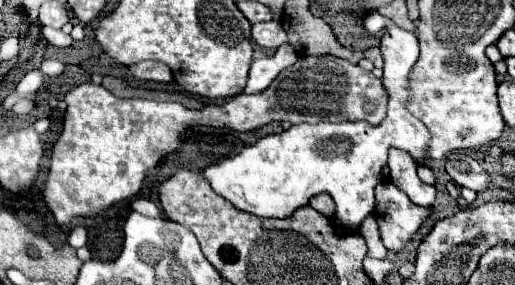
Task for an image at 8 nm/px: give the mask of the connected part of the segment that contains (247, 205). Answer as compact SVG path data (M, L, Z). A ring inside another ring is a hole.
M389 26L387 34L381 40L381 52L385 60L385 74L383 74L383 86L389 92L388 112L385 120L379 126L373 126L369 122L319 122L315 126L309 124L297 124L289 130L283 130L281 134L271 134L261 140L257 140L251 146L245 146L239 154L217 162L205 170L207 180L211 182L213 190L221 194L225 200L229 200L235 208L261 216L261 218L285 218L291 216L301 204L305 206L311 196L317 196L321 192L327 192L335 202L335 214L333 224L339 230L357 230L357 226L363 222L367 214L375 208L375 186L389 178L389 166L387 166L387 154L391 148L399 148L408 152L417 164L423 164L431 168L433 158L429 158L429 142L431 134L429 130L409 112L407 102L411 98L409 90L409 74L413 70L413 64L419 58L419 40L413 32L405 32L399 26Z

